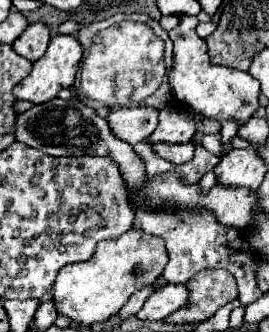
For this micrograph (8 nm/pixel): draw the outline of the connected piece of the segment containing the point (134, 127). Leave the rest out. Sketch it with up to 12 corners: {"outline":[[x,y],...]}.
{"outline":[[152,106],[112,110],[106,120],[134,146],[156,130]]}

